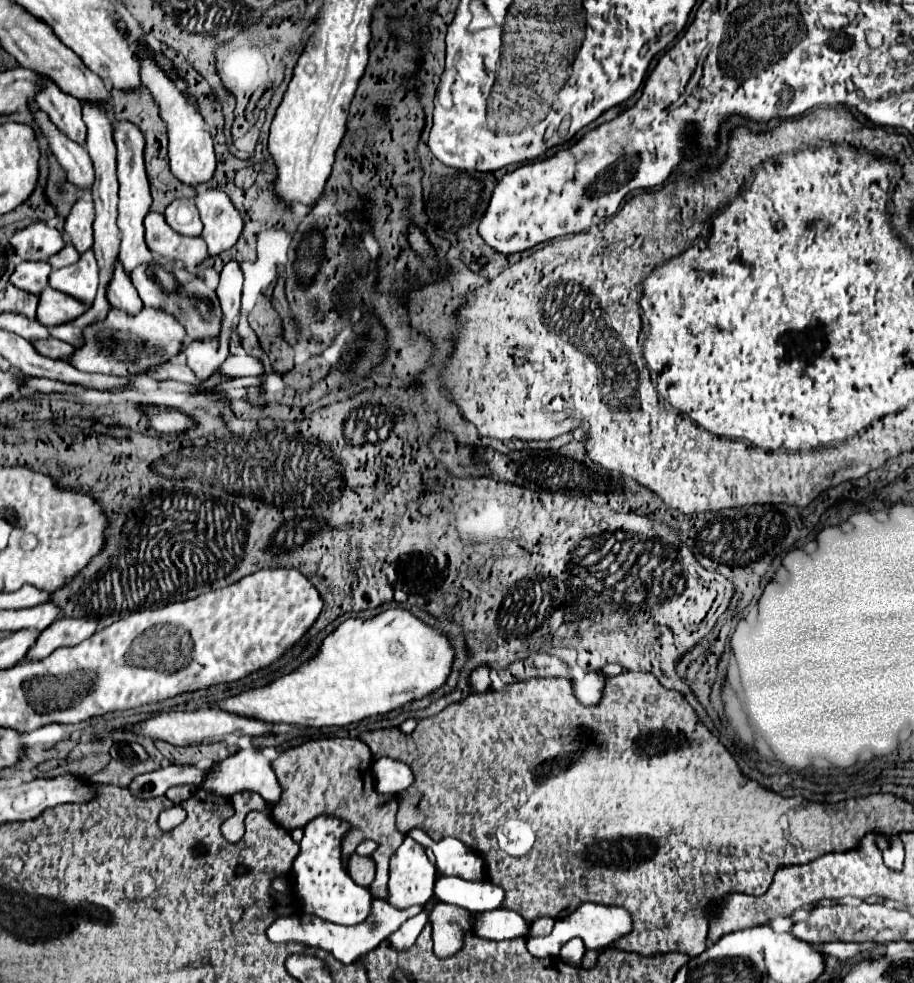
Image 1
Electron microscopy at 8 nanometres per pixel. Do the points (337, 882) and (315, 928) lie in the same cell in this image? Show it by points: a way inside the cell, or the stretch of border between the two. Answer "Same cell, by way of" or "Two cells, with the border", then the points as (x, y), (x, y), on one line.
Two cells, with the border (301, 912), (330, 923), (337, 923), (339, 926), (361, 926), (372, 913), (373, 899)

